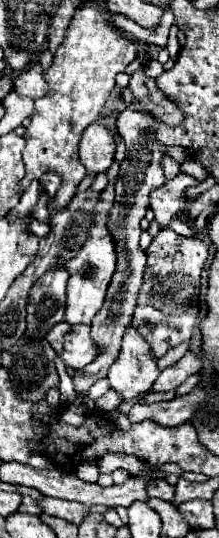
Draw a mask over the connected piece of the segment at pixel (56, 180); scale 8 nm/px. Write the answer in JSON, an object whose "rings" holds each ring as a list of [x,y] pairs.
{"rings":[[[47,171],[39,181],[47,187],[47,197],[49,197],[49,201],[53,201],[53,197],[57,195],[57,191],[59,191],[59,187],[61,187],[61,177],[59,177],[55,171]]]}

